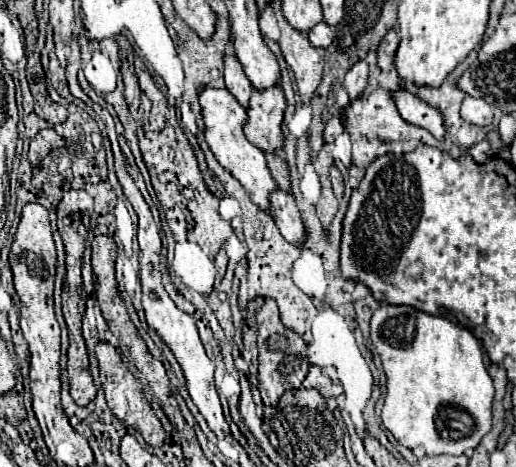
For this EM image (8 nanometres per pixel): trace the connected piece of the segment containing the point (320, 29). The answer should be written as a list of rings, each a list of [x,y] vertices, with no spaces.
[[[318,23],[308,31],[308,39],[314,47],[328,47],[334,39],[334,31],[326,23]]]

